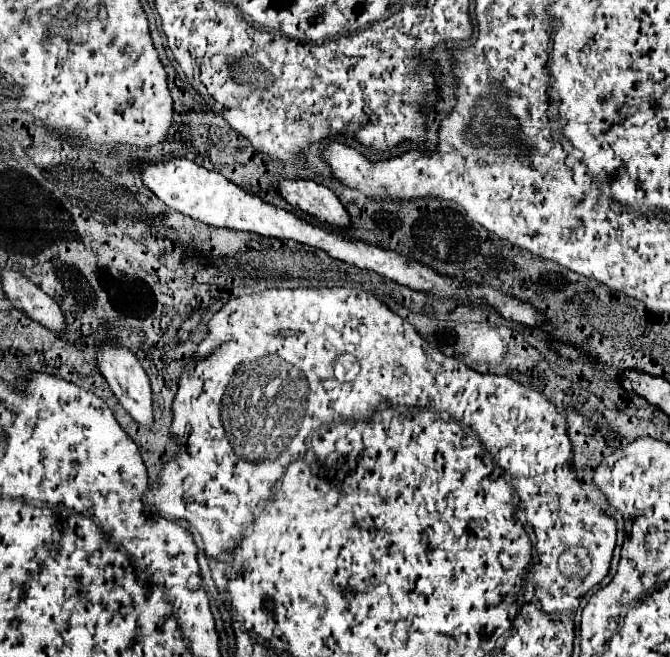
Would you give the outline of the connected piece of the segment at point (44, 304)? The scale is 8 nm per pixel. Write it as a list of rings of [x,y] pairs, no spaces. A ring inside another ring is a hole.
[[[3,271],[1,283],[7,299],[27,317],[39,321],[55,335],[63,335],[67,331],[67,323],[63,323],[63,311],[57,305],[57,301],[45,295],[37,285],[33,285],[21,273]]]

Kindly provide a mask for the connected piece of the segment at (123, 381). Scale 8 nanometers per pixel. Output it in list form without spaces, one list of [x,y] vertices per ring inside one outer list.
[[[111,343],[103,345],[101,351],[99,351],[99,363],[97,363],[101,375],[107,379],[111,391],[115,393],[115,397],[119,399],[119,403],[123,405],[123,409],[133,417],[135,423],[139,423],[141,427],[149,429],[153,427],[155,423],[155,417],[153,417],[153,395],[151,395],[151,383],[149,383],[149,377],[147,373],[143,371],[141,363],[137,361],[137,357],[129,351],[129,349],[121,349],[121,347],[115,347]]]

